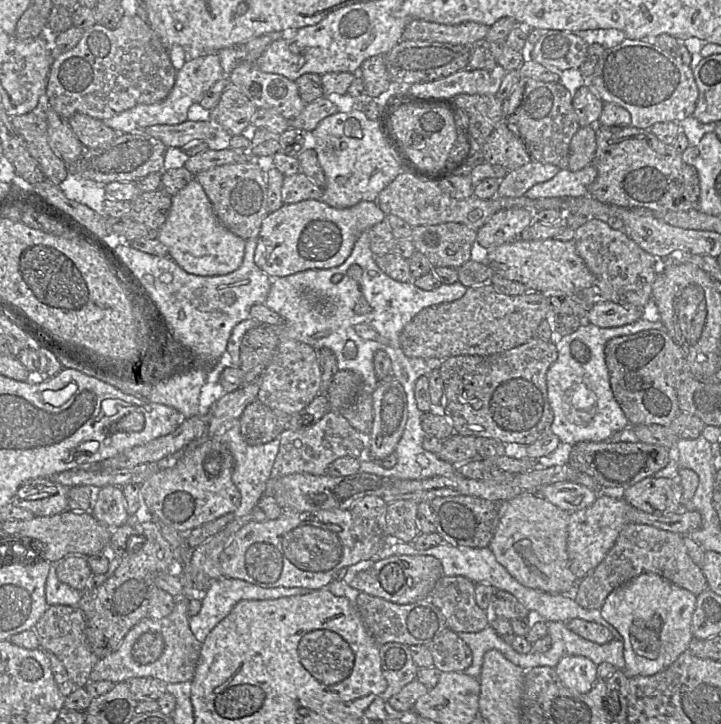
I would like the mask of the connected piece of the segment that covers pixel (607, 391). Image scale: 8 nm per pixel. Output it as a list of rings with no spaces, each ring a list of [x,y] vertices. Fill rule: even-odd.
[[[643,319],[611,328],[602,328],[585,322],[572,334],[554,339],[558,357],[548,369],[546,380],[548,400],[553,412],[550,429],[562,443],[573,446],[579,442],[603,442],[616,432],[631,426],[614,398],[604,348],[614,337],[653,328],[657,329],[657,321]]]

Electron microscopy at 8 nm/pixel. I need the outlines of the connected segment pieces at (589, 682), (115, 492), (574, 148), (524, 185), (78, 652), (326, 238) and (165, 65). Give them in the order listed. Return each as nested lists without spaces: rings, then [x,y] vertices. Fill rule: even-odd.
[[[583,656],[563,657],[554,670],[567,689],[580,694],[588,693],[598,681],[597,665]]]
[[[104,486],[96,492],[96,501],[91,513],[109,529],[126,524],[131,517],[127,512],[122,488],[117,486]]]
[[[584,126],[573,136],[569,147],[568,169],[579,171],[592,163],[597,143],[596,126]]]
[[[530,161],[524,166],[511,170],[501,179],[497,195],[521,197],[534,185],[552,179],[560,168],[549,163]]]
[[[66,605],[49,606],[43,616],[33,627],[40,648],[54,654],[63,664],[75,687],[84,688],[90,681],[90,674],[100,660],[90,648],[86,634],[86,618],[78,607]]]
[[[319,200],[284,204],[264,218],[254,253],[255,264],[271,278],[308,269],[330,269],[350,255],[357,238],[384,220],[386,214],[375,202],[361,201],[348,208],[334,208]]]
[[[136,14],[124,15],[114,29],[105,28],[96,23],[84,31],[74,48],[55,54],[48,76],[46,96],[50,107],[65,119],[75,113],[83,113],[104,121],[136,105],[154,104],[165,99],[174,86],[176,72],[169,58],[167,46],[149,23]]]

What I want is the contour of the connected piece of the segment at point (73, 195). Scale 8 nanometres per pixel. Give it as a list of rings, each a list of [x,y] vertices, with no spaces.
[[[68,174],[67,178],[59,184],[59,188],[68,199],[84,204],[104,215],[103,203],[106,198],[104,185]]]

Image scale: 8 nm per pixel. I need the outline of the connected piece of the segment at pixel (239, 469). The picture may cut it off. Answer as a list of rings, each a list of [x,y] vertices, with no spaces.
[[[239,419],[232,421],[225,429],[212,438],[225,444],[234,457],[234,469],[232,481],[241,494],[239,507],[234,511],[236,518],[249,514],[258,500],[264,495],[267,489],[267,482],[271,476],[272,467],[279,451],[280,440],[276,437],[274,440],[260,445],[248,444],[240,430]]]

